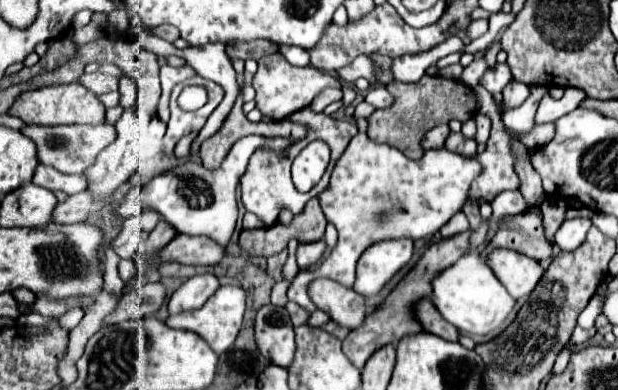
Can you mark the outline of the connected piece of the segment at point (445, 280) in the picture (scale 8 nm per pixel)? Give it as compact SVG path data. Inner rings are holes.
M478 252L462 256L454 266L446 268L440 278L432 282L432 302L440 314L464 334L488 334L496 330L512 312L516 300L496 278L496 274L478 258Z

